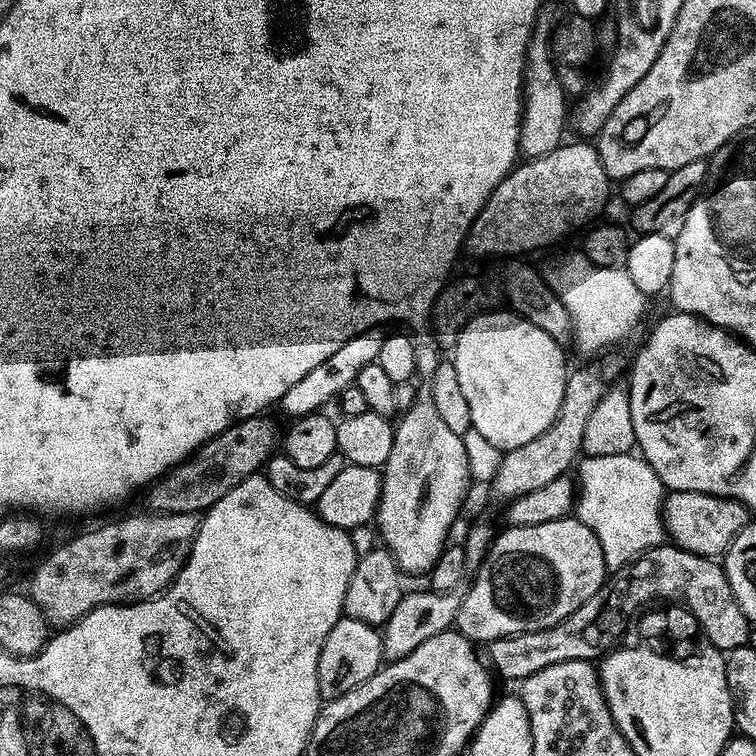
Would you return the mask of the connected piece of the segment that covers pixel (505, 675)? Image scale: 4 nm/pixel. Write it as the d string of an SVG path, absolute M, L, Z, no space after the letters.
M582 606L571 612L567 619L550 628L523 632L517 636L503 636L491 641L487 648L489 654L492 655L493 665L491 664L491 667L494 672L494 667L496 667L496 672L502 679L519 682L525 680L530 674L558 662L566 662L567 660L595 661L603 655L604 651L600 644L589 640L589 630L592 625L586 618L587 612L587 607Z

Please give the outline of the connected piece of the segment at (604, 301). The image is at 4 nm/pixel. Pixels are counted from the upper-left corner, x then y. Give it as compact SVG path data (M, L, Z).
M577 258L577 260L570 261L569 264L558 265L552 273L547 273L546 279L551 284L552 291L560 297L562 306L566 306L566 314L570 314L572 319L574 344L577 344L584 352L600 354L619 345L616 343L626 339L635 330L635 324L644 316L646 297L642 290L634 286L634 282L628 280L627 271L605 270L602 266L594 266L586 259Z

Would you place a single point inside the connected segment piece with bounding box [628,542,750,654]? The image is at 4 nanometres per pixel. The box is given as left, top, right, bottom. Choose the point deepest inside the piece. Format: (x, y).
(699, 583)

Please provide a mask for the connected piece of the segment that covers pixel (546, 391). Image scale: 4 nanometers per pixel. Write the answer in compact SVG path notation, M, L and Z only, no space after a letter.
M511 310L505 312L485 311L469 320L459 332L454 343L454 363L458 370L458 383L470 405L470 418L475 432L482 434L486 442L501 450L526 446L530 438L538 438L554 422L562 406L566 382L570 371L564 365L564 351L558 341L550 338L546 330L523 320Z

